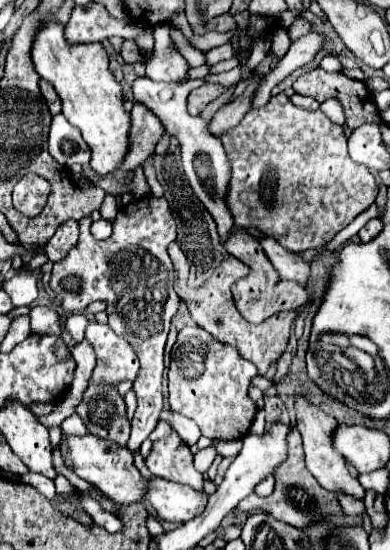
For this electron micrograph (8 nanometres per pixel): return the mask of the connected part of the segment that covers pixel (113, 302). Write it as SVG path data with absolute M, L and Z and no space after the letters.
M152 194L138 198L124 206L118 212L118 220L114 222L114 232L108 240L98 242L92 234L90 227L92 219L90 216L84 216L80 222L80 238L78 244L68 252L68 256L60 262L54 264L52 268L52 280L50 288L60 294L62 298L62 310L66 314L72 312L82 312L90 302L94 300L106 300L108 302L108 326L122 338L130 342L134 348L138 360L140 360L140 372L134 380L134 392L138 396L138 408L132 418L132 434L126 444L126 448L136 454L142 446L142 442L148 438L148 434L156 428L158 416L163 410L162 379L164 372L164 346L166 346L166 336L170 330L170 320L178 310L178 294L174 292L174 268L172 260L166 252L168 244L176 240L176 222L172 216L172 210L164 198L154 198Z

